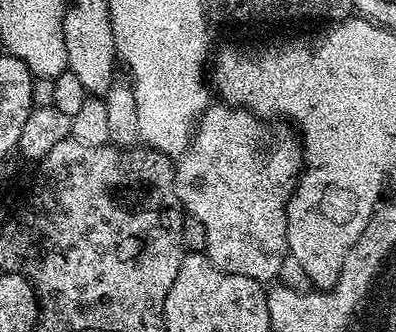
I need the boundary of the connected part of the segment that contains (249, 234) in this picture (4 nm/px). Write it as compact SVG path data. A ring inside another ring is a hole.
M225 103L211 104L198 118L190 146L177 158L174 170L176 195L183 210L200 219L204 235L208 235L205 254L210 262L225 273L244 275L263 283L273 282L282 264L288 261L286 204L294 194L294 186L298 184L298 175L302 171L299 142L284 130L273 129L270 125L273 124L255 117L249 109Z

